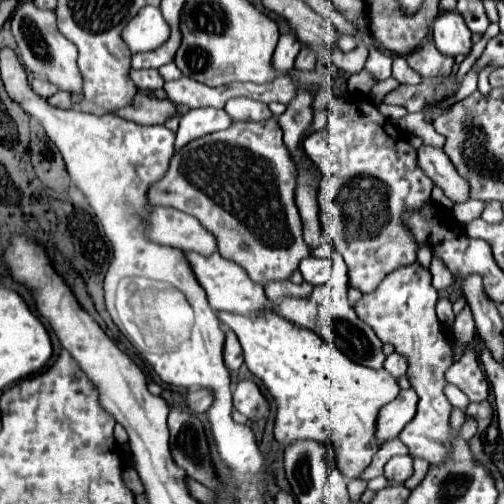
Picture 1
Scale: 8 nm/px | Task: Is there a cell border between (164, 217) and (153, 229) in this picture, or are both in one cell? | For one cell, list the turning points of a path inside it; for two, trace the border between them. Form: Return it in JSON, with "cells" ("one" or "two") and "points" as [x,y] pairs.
{"cells":"one","points":[[162,226]]}

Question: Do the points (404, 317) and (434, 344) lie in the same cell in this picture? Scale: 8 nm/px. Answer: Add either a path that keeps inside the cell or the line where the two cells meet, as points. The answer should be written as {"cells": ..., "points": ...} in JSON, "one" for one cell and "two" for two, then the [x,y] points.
{"cells":"one","points":[[418,321],[431,351],[436,347]]}

